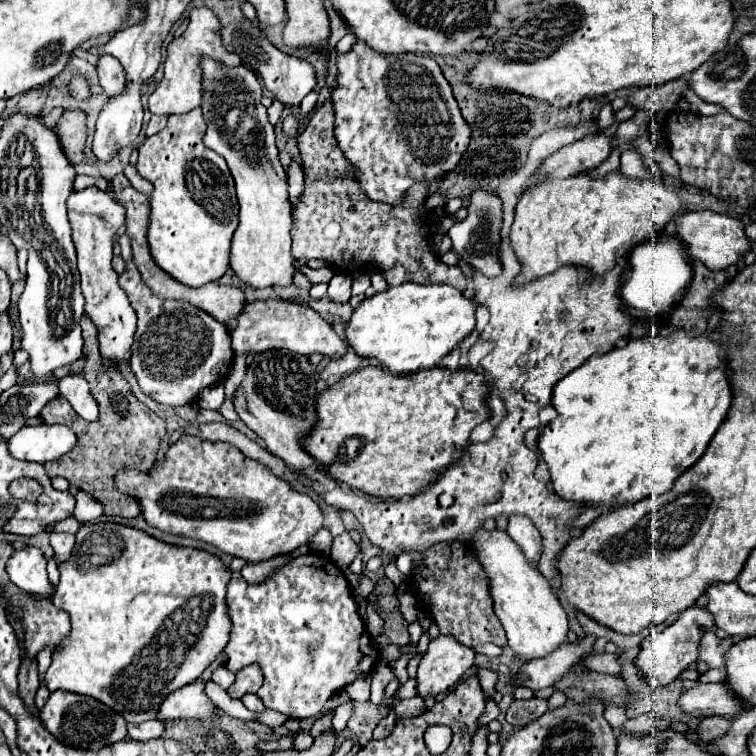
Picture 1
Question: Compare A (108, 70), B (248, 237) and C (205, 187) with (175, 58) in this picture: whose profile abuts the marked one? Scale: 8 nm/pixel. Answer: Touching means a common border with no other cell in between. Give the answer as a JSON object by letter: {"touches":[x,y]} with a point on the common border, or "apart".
{"A":"apart","B":{"touches":[201,71]},"C":{"touches":[184,113]}}

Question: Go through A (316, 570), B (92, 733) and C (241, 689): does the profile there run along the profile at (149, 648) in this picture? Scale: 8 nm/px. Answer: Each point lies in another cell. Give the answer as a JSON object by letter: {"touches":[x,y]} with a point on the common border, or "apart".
{"A":{"touches":[230,630]},"B":{"touches":[96,700]},"C":"apart"}

